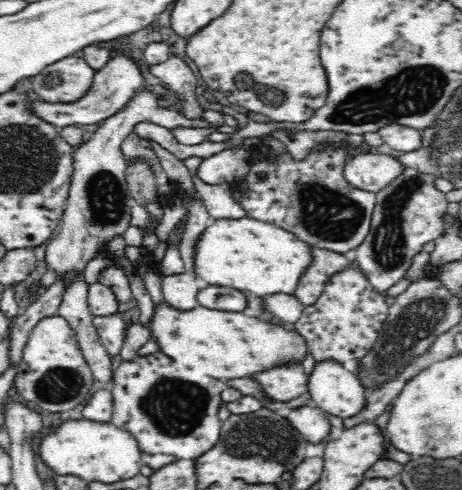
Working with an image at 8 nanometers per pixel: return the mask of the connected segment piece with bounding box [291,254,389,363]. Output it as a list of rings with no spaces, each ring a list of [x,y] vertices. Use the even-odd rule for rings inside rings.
[[[353,254],[350,257],[350,266],[342,268],[340,272],[334,272],[326,280],[324,290],[317,301],[313,305],[305,306],[300,318],[291,325],[305,338],[316,363],[325,359],[334,359],[338,363],[362,359],[372,346],[377,344],[382,326],[386,322],[388,298],[374,290],[365,275],[358,270]]]

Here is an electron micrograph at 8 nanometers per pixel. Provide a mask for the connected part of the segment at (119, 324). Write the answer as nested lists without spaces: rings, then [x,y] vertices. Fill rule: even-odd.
[[[120,312],[105,317],[95,316],[93,322],[100,341],[110,357],[119,356],[127,336],[126,322]]]

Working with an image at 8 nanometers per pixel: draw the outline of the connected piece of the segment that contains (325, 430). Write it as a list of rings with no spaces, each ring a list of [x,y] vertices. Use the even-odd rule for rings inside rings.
[[[313,404],[298,406],[298,408],[290,410],[287,419],[312,444],[323,442],[330,434],[327,412]]]

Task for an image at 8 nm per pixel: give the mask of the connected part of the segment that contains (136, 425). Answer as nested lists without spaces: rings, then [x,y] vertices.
[[[158,351],[144,358],[136,357],[132,362],[122,362],[112,376],[113,410],[111,423],[118,428],[127,430],[132,436],[136,436],[142,462],[154,470],[162,468],[176,460],[194,460],[208,452],[218,442],[221,433],[221,421],[218,419],[218,406],[221,400],[222,390],[227,385],[222,380],[204,375],[188,367],[183,367],[178,361]]]

